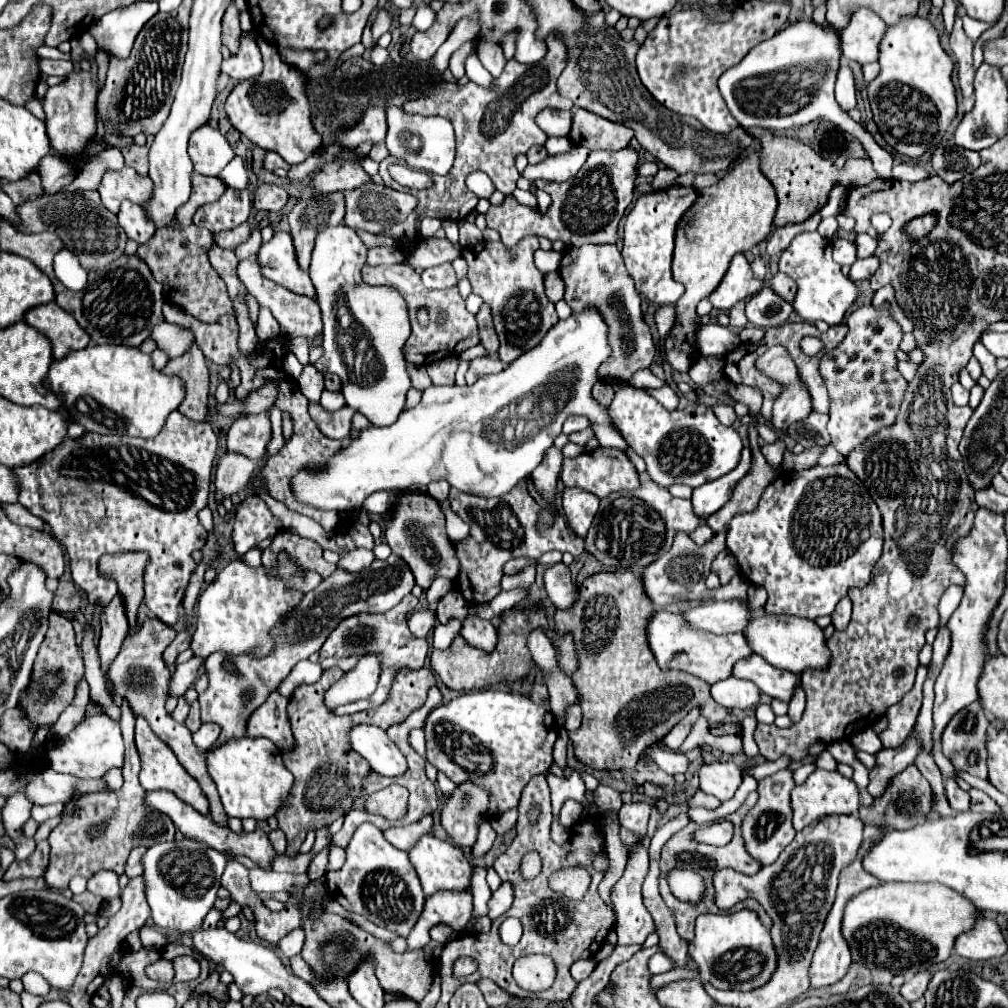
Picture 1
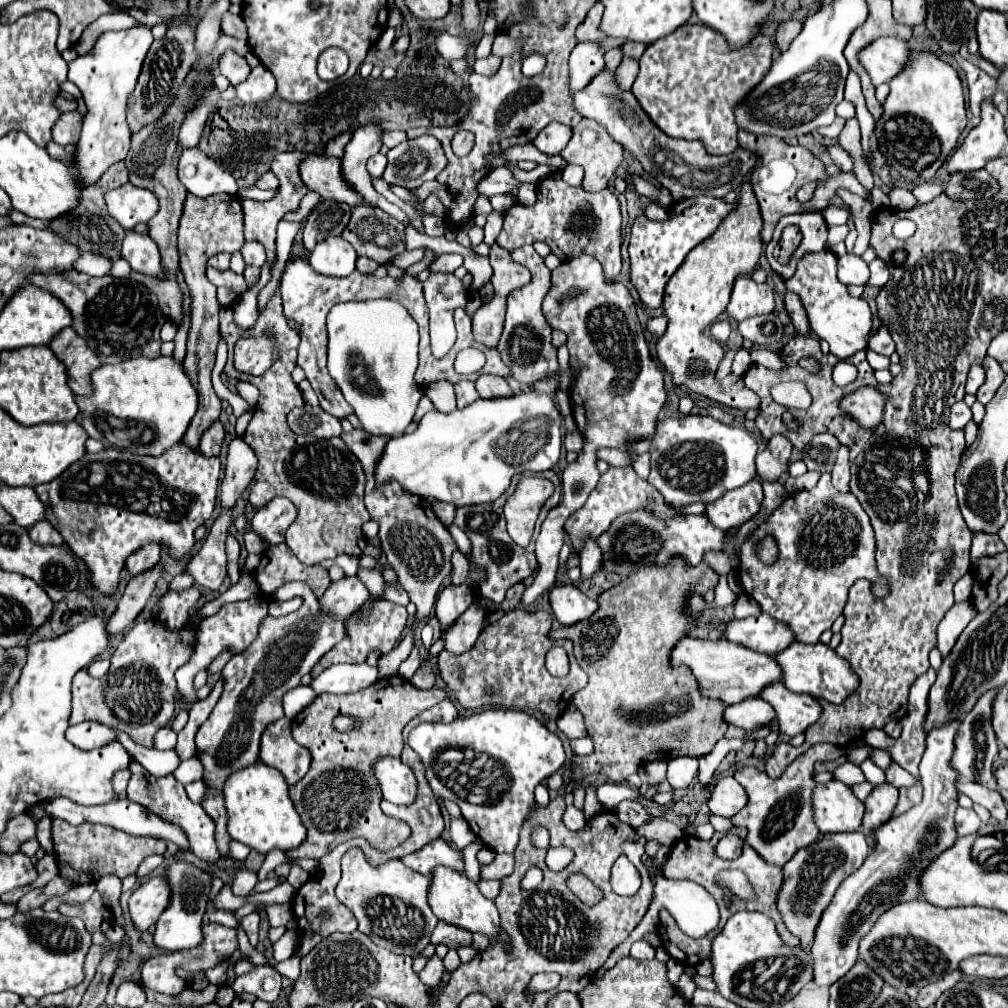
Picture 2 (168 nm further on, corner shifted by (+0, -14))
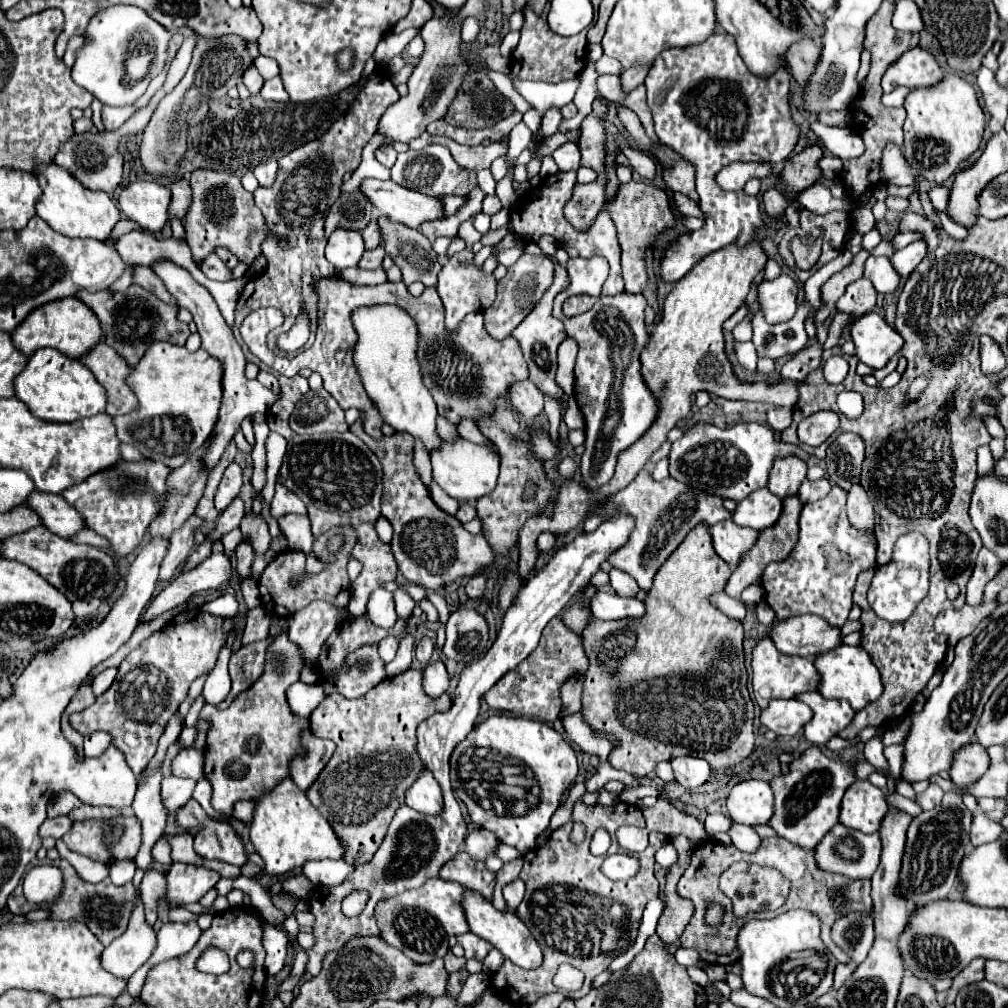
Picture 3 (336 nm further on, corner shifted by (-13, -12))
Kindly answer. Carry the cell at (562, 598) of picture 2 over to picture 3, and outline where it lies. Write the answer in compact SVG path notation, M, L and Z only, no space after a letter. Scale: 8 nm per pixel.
M598 591L592 599L590 611L596 619L612 621L612 619L628 619L628 617L642 617L646 613L644 603L640 599L624 599L616 593L602 593Z

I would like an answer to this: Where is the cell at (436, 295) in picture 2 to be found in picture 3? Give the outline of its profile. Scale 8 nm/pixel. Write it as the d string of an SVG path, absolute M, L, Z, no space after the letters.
M464 249L448 259L448 263L442 267L436 291L444 303L446 309L446 325L448 329L456 329L458 321L464 319L468 313L484 311L494 303L496 297L496 279L492 273L484 273L480 267L474 265L474 251Z

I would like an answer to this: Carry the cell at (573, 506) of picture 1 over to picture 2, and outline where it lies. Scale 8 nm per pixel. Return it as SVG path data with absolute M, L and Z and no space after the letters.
M587 539L583 543L583 547L579 551L579 559L581 559L583 579L601 571L601 555L599 555L599 547L597 547L597 543L593 543L593 539Z

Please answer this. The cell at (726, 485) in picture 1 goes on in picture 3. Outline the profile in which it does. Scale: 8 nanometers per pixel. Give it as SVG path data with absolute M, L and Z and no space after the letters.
M766 487L750 493L744 501L738 503L734 511L734 523L740 527L750 527L756 531L772 527L782 513L782 501L772 495Z

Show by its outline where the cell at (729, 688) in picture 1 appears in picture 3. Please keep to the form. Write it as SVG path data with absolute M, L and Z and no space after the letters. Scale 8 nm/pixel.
M776 699L770 701L768 709L762 711L760 723L776 735L794 737L812 719L812 709L798 699Z

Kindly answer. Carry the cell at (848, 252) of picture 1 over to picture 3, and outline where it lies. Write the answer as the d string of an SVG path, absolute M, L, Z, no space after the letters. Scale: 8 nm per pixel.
M868 257L866 267L864 267L864 277L872 281L874 289L882 295L894 293L900 285L900 275L892 267L888 257Z

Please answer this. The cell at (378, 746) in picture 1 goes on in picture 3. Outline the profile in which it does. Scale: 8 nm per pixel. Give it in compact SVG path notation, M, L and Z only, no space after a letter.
M424 771L414 785L406 793L406 805L424 813L424 815L440 815L444 809L444 799L438 781L430 771Z

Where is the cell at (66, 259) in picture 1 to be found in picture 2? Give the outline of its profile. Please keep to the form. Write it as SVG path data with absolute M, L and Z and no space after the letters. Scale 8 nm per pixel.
M83 253L79 261L73 263L73 269L79 273L89 273L89 275L105 275L111 269L111 261L95 253Z

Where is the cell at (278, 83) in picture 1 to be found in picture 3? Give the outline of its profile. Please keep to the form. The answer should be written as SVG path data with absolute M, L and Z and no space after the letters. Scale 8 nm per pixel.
M364 179L360 191L366 193L372 205L390 221L404 223L412 229L420 229L420 225L426 221L444 219L442 201L438 201L436 197L424 197L422 193L404 189L394 181Z

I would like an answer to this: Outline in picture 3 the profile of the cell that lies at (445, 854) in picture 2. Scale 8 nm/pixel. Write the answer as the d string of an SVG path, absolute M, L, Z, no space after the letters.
M460 851L448 865L444 865L440 877L444 881L456 881L466 889L480 891L480 895L488 901L492 899L496 885L496 873L490 875L486 865L476 865L474 861L468 861L468 857L464 857L464 851Z

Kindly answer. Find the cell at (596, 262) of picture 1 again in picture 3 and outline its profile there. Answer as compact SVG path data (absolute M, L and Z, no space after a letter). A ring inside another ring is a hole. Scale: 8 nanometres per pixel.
M602 257L594 259L574 259L568 263L570 287L562 291L554 301L554 315L564 323L568 337L578 343L578 357L576 357L576 403L586 421L586 451L582 453L580 473L582 483L596 491L606 485L614 475L616 457L628 445L632 445L656 419L658 407L656 397L646 389L644 379L640 377L640 351L648 341L646 325L644 325L644 295L614 295L602 299L586 313L576 317L566 317L562 313L564 299L578 295L578 293L600 293L602 285L608 277L608 263ZM594 263L600 263L598 267Z

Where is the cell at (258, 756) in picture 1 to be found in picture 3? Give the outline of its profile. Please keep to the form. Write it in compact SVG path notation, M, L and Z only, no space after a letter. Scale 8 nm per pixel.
M292 779L276 785L276 789L266 793L262 799L256 799L250 841L264 859L264 873L270 877L286 877L302 869L306 861L342 859L346 853L332 825L308 801L306 793L294 785Z

